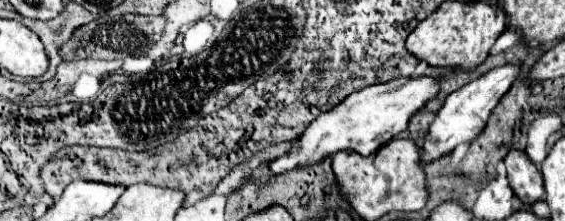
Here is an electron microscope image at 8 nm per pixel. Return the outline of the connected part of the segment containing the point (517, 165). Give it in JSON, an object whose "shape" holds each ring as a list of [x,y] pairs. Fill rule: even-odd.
{"shape":[[[518,150],[508,152],[504,164],[506,164],[510,186],[524,204],[534,204],[544,196],[542,174],[526,152],[518,152]]]}

